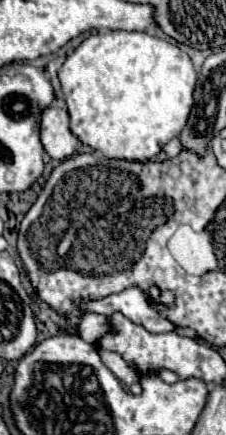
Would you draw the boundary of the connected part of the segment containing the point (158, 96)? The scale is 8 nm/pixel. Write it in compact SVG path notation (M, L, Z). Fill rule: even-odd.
M106 31L90 35L64 61L58 77L68 105L70 131L84 145L90 145L110 159L150 161L170 139L174 139L184 129L194 105L196 71L190 57L176 45L148 33Z

